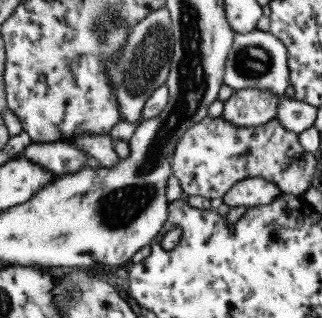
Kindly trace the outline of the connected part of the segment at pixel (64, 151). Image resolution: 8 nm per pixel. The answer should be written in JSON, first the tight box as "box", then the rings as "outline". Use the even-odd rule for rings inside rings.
{"box":[16,141,88,176],"outline":[[[66,141],[32,142],[16,156],[26,157],[28,161],[52,171],[56,176],[77,172],[84,168],[88,154],[80,150],[76,144]]]}

